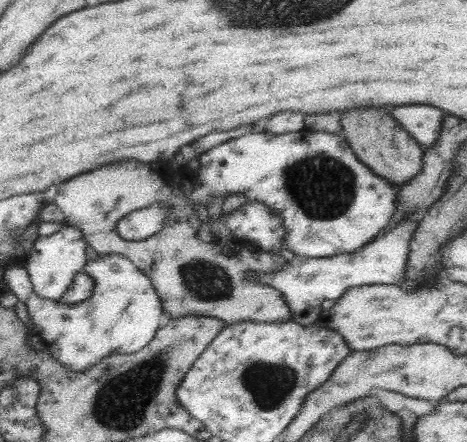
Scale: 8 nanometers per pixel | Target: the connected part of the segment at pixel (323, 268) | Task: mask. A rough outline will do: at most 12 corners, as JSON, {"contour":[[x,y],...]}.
{"contour":[[422,214],[334,257],[295,256],[249,279],[282,292],[292,320],[315,324],[323,299],[403,285]]}

